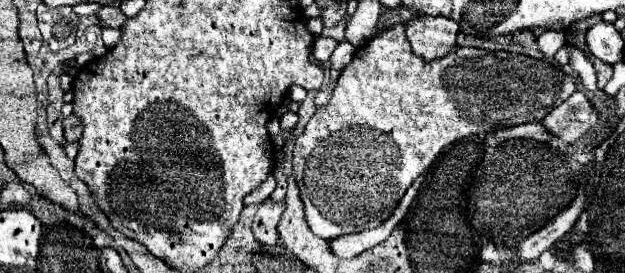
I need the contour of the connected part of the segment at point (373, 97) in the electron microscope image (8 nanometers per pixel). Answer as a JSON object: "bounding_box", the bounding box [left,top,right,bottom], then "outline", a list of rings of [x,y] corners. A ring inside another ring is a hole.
{"bounding_box":[292,25,576,239],"outline":[[[392,25],[388,29],[384,29],[382,33],[378,33],[374,39],[370,39],[362,49],[358,49],[354,53],[352,63],[342,71],[342,75],[336,81],[332,99],[328,101],[328,105],[320,107],[312,119],[308,121],[304,133],[296,139],[294,143],[294,151],[292,151],[292,167],[294,167],[294,177],[300,189],[300,197],[304,201],[306,207],[306,219],[310,229],[324,239],[336,239],[342,237],[346,233],[354,233],[354,231],[364,231],[364,229],[374,229],[378,225],[382,225],[392,211],[396,209],[396,205],[400,203],[402,195],[406,193],[406,189],[432,165],[432,161],[438,157],[440,149],[444,149],[446,145],[470,137],[470,135],[478,135],[484,137],[490,131],[498,131],[498,129],[508,129],[508,127],[516,127],[520,123],[538,123],[542,121],[554,107],[558,107],[560,103],[564,103],[572,93],[576,91],[576,83],[572,77],[568,77],[560,67],[544,61],[544,59],[532,59],[526,55],[516,55],[516,53],[508,53],[508,51],[486,51],[486,49],[470,49],[470,47],[460,47],[456,45],[446,57],[436,59],[432,63],[420,59],[420,55],[412,53],[410,43],[404,35],[404,27],[402,25]]]}

